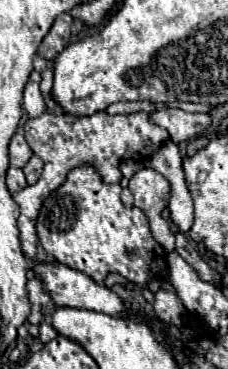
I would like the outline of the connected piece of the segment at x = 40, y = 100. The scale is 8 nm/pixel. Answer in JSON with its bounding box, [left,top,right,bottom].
[23,82,47,118]

